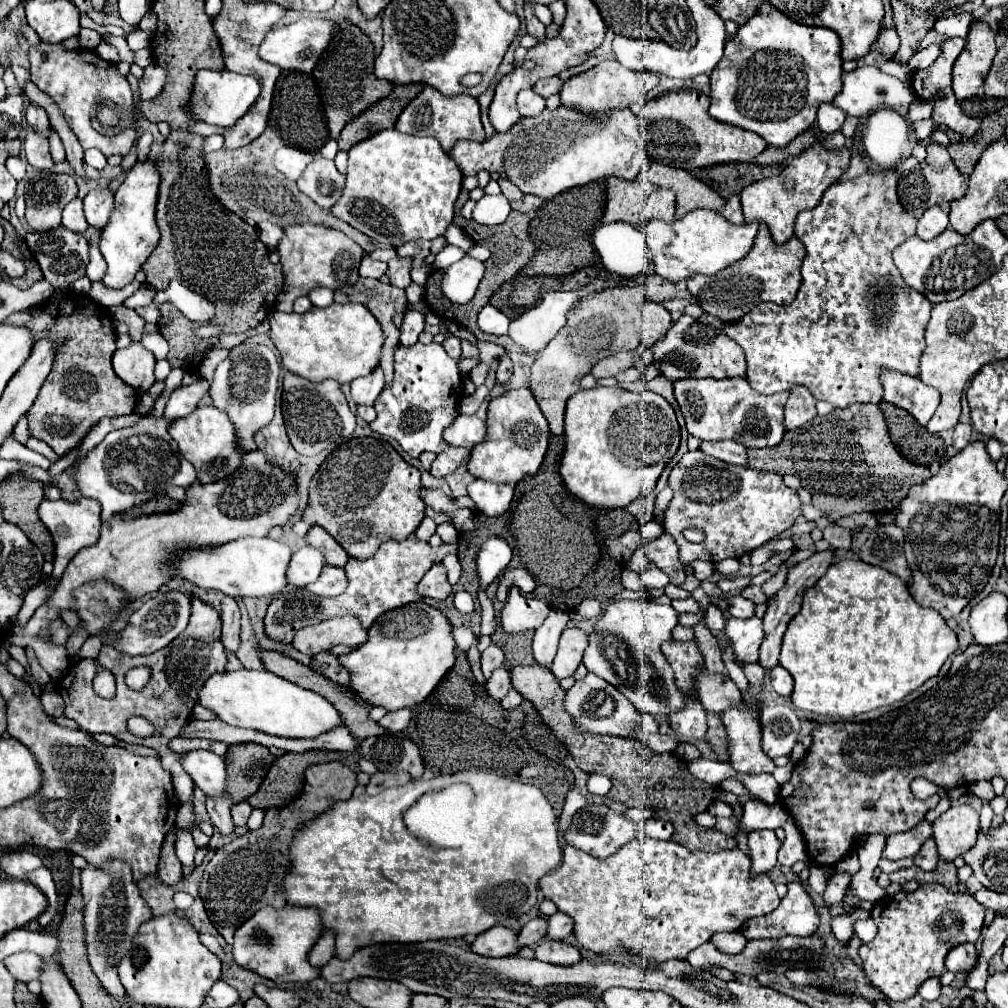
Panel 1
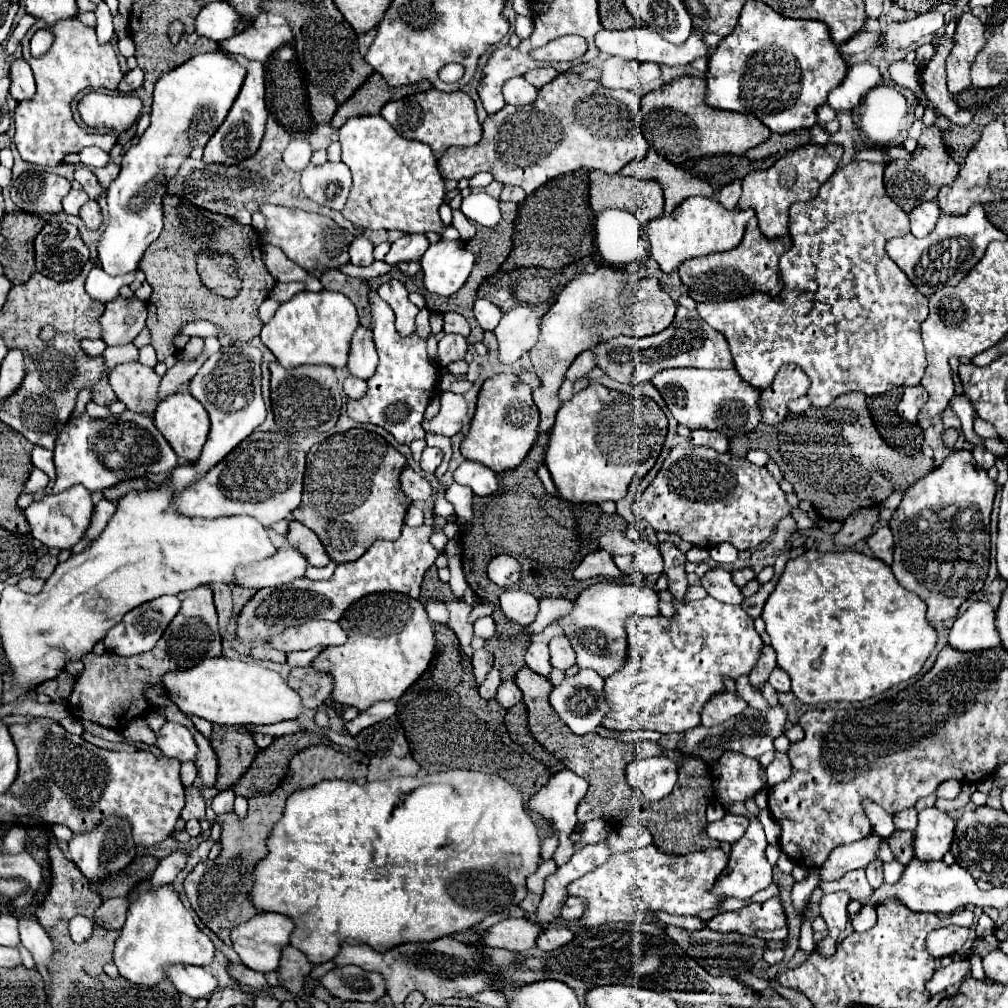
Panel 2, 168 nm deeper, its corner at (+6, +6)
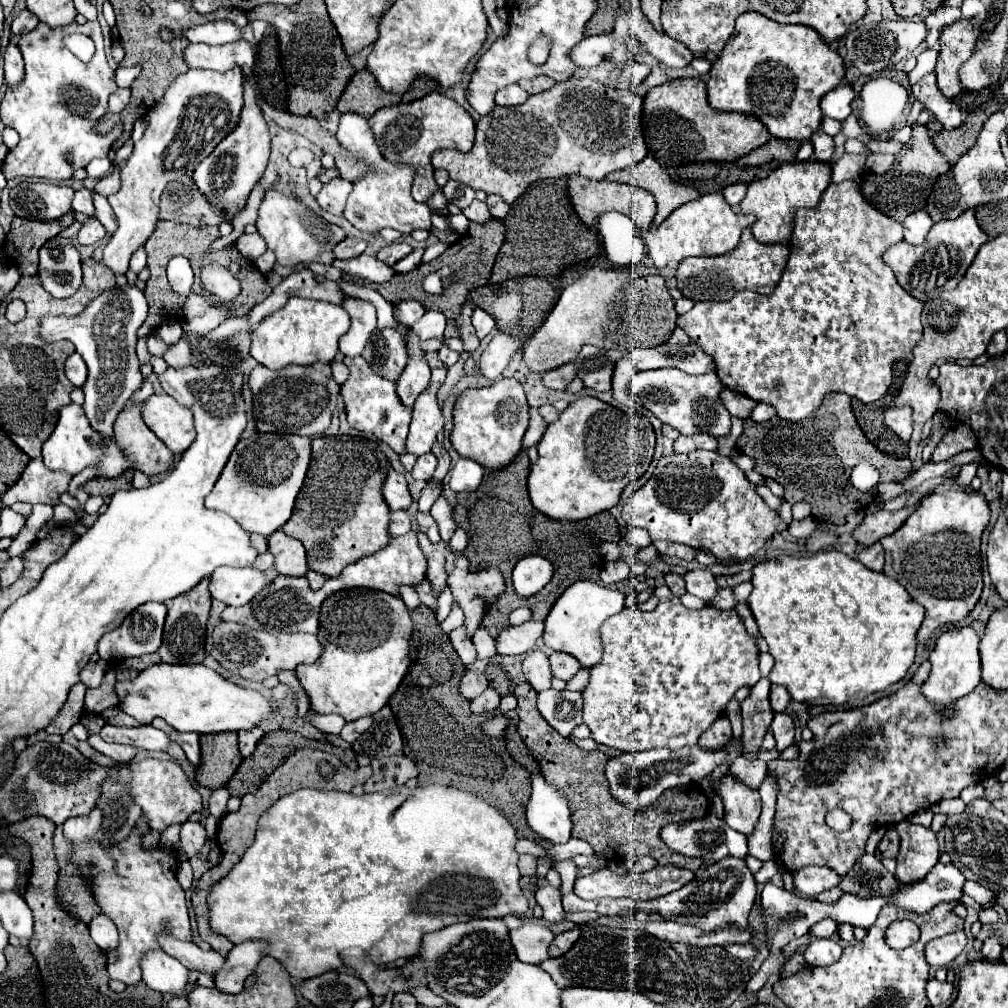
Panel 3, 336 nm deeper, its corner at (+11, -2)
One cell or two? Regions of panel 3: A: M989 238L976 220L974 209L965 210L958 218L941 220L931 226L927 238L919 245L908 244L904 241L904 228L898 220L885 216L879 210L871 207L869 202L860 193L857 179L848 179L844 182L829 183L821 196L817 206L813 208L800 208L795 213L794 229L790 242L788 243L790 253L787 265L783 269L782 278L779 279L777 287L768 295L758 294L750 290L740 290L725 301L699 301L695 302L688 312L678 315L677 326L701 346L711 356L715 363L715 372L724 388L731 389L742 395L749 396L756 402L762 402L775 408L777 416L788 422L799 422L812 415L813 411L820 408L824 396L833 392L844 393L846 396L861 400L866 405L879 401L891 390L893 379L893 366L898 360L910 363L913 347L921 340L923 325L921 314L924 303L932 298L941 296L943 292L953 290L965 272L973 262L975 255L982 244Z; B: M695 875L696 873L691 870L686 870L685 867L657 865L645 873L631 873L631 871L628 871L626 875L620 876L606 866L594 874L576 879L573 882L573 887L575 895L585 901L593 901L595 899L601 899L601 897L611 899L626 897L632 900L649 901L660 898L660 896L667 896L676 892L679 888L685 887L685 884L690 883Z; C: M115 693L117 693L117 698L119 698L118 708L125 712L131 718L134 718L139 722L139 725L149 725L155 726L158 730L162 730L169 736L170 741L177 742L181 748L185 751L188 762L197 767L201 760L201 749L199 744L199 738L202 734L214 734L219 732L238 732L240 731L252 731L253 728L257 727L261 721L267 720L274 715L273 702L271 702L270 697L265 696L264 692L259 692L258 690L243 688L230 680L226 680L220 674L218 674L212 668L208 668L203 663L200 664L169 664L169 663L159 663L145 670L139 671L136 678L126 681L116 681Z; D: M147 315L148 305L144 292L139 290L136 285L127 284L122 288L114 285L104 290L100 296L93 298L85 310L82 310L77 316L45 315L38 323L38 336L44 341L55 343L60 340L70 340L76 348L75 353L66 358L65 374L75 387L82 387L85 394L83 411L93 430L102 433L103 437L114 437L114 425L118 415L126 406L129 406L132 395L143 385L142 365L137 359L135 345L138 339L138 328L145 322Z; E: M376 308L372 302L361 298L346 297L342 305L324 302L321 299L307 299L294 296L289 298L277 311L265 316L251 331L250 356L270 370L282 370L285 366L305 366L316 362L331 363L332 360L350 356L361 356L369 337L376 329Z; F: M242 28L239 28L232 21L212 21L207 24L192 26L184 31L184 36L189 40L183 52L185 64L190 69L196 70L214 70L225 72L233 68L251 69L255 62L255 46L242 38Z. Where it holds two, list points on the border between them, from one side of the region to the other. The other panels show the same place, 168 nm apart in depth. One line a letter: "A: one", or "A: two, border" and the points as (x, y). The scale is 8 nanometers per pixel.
A: two, border (903, 241), (894, 243), (881, 259), (896, 281), (911, 295), (924, 302)
B: one
C: two, border (152, 723), (156, 717), (161, 717), (179, 731), (195, 731), (200, 734)
D: two, border (76, 350), (82, 357), (87, 370), (82, 386)
E: two, border (342, 304), (349, 317), (349, 327), (338, 340), (337, 350), (339, 355)
F: two, border (240, 39), (221, 44), (190, 43)

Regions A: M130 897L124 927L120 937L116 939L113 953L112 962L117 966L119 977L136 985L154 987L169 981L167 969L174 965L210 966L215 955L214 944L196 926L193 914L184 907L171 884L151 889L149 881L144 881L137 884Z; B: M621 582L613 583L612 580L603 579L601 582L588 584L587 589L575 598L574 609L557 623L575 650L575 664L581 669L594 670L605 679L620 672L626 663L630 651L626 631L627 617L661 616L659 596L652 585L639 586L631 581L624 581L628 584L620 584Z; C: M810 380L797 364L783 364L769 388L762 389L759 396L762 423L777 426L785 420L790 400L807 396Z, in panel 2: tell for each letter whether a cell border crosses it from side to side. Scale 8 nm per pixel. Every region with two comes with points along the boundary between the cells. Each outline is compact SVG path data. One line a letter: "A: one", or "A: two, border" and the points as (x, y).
A: one
B: one
C: one

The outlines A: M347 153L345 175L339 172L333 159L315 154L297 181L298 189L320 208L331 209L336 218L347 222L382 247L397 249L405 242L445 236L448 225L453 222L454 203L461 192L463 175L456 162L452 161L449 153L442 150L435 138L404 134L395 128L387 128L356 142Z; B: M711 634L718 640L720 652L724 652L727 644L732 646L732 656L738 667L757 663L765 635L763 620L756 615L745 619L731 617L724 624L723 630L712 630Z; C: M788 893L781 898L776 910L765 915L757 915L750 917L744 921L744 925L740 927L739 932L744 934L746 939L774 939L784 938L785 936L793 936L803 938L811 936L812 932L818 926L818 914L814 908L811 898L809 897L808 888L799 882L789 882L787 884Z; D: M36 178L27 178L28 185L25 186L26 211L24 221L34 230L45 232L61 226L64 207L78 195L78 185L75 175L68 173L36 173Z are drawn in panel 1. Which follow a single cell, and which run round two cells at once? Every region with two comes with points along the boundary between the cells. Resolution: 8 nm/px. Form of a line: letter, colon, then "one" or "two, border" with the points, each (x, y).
A: two, border (345, 175), (343, 190), (331, 209)
B: one
C: one
D: one

